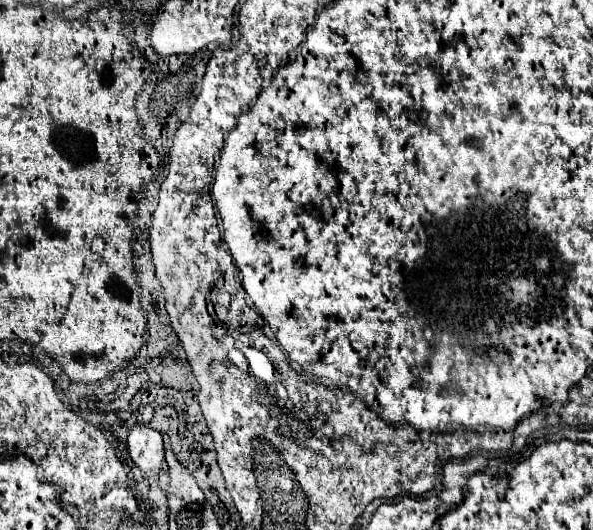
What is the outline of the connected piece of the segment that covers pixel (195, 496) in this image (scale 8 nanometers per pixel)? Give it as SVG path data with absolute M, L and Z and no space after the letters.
M165 440L167 444L167 464L169 464L169 472L159 476L159 488L165 494L175 494L181 496L181 500L189 500L189 502L205 502L203 492L199 490L197 482L191 478L191 474L187 472L187 468L183 468L175 454L169 448L169 440Z

